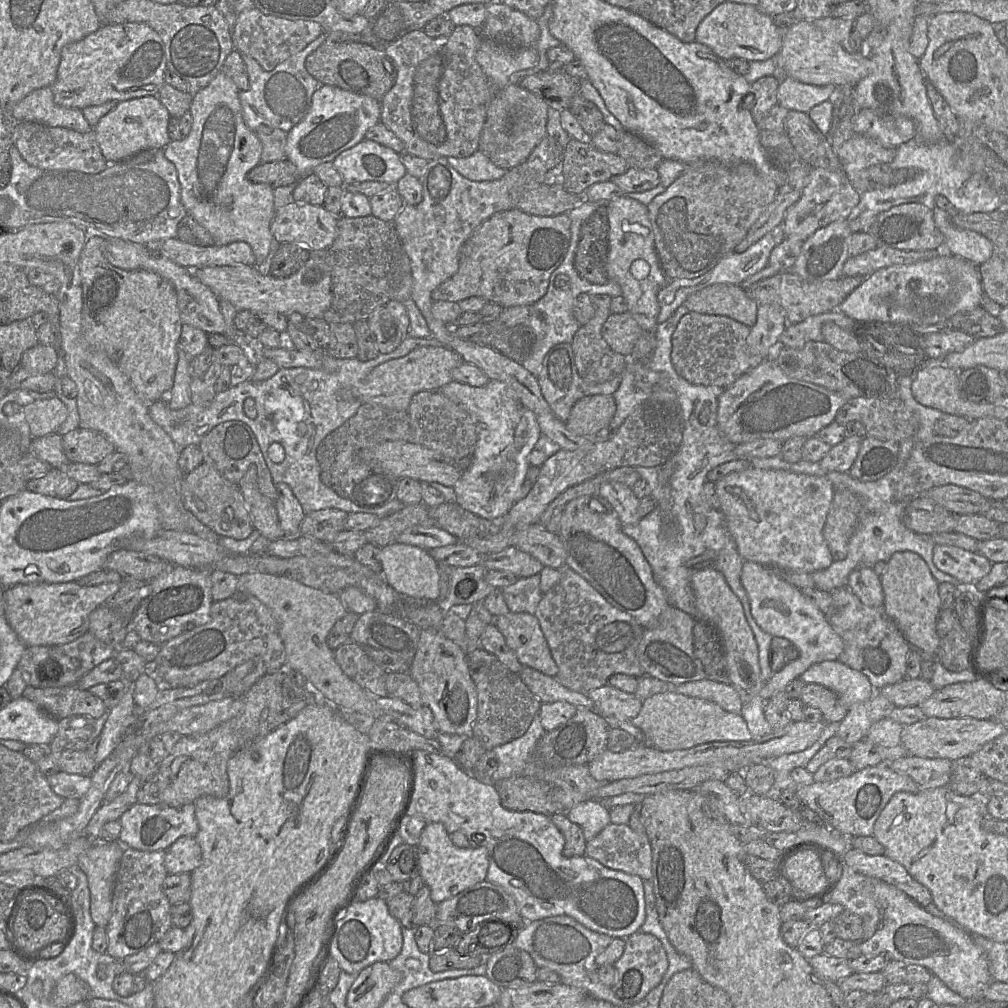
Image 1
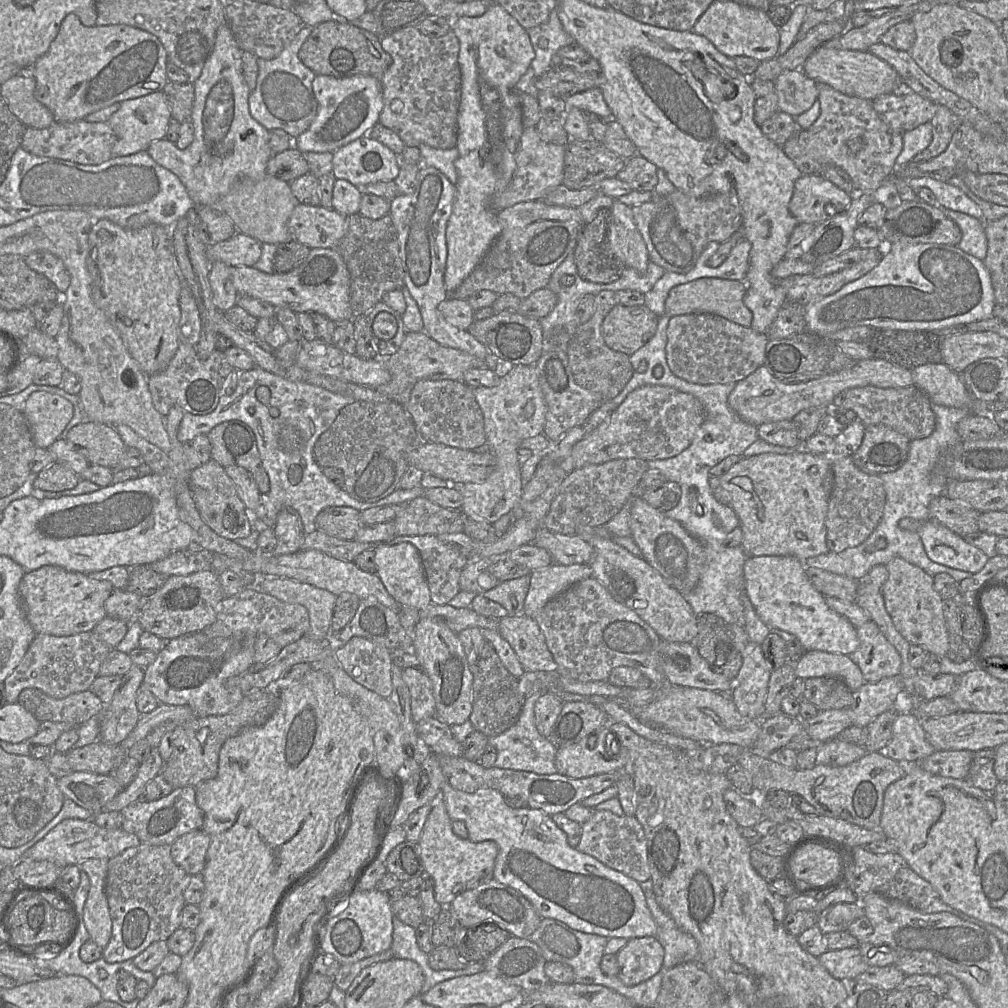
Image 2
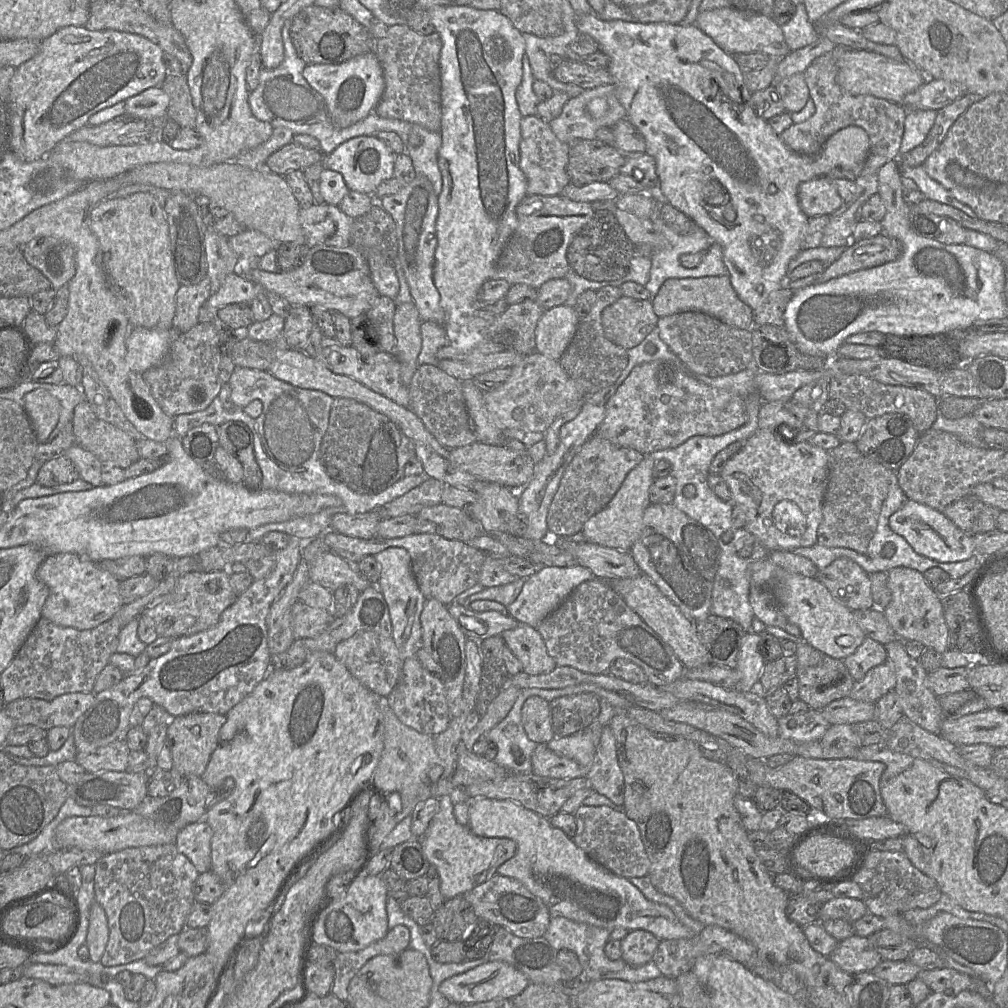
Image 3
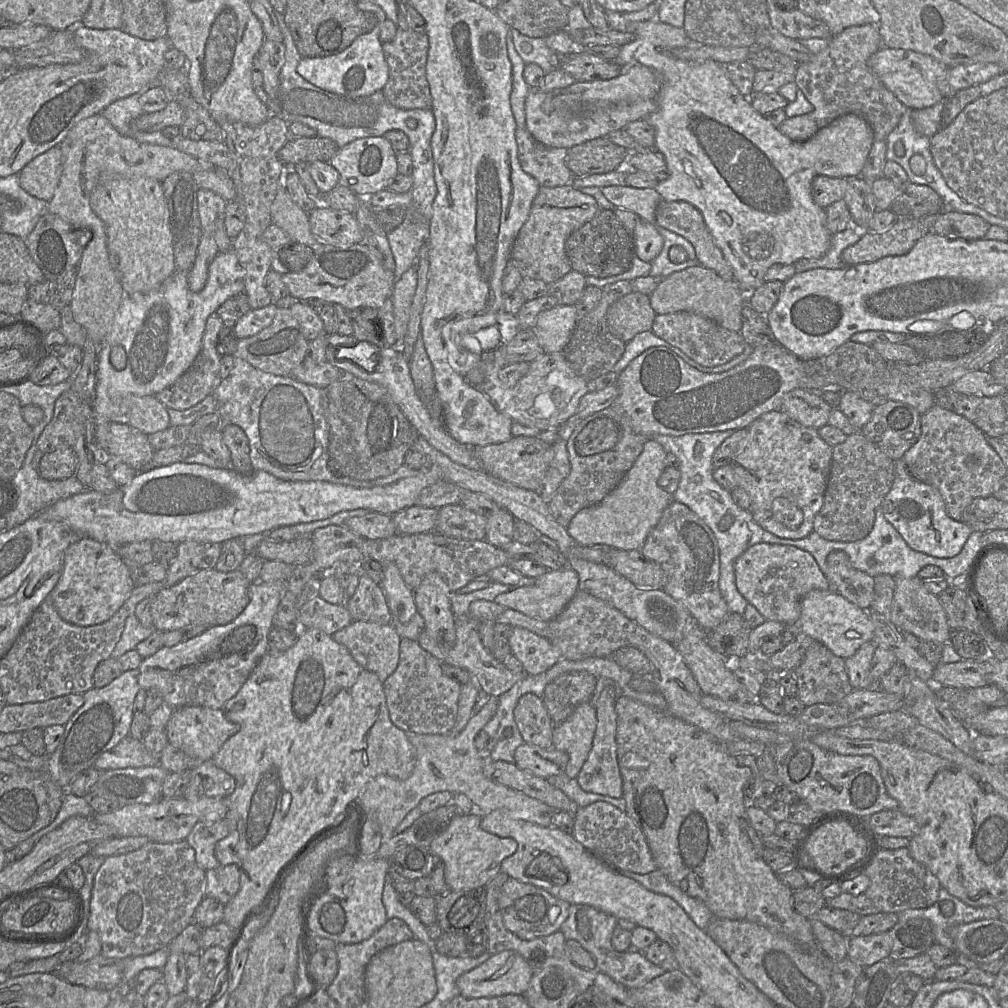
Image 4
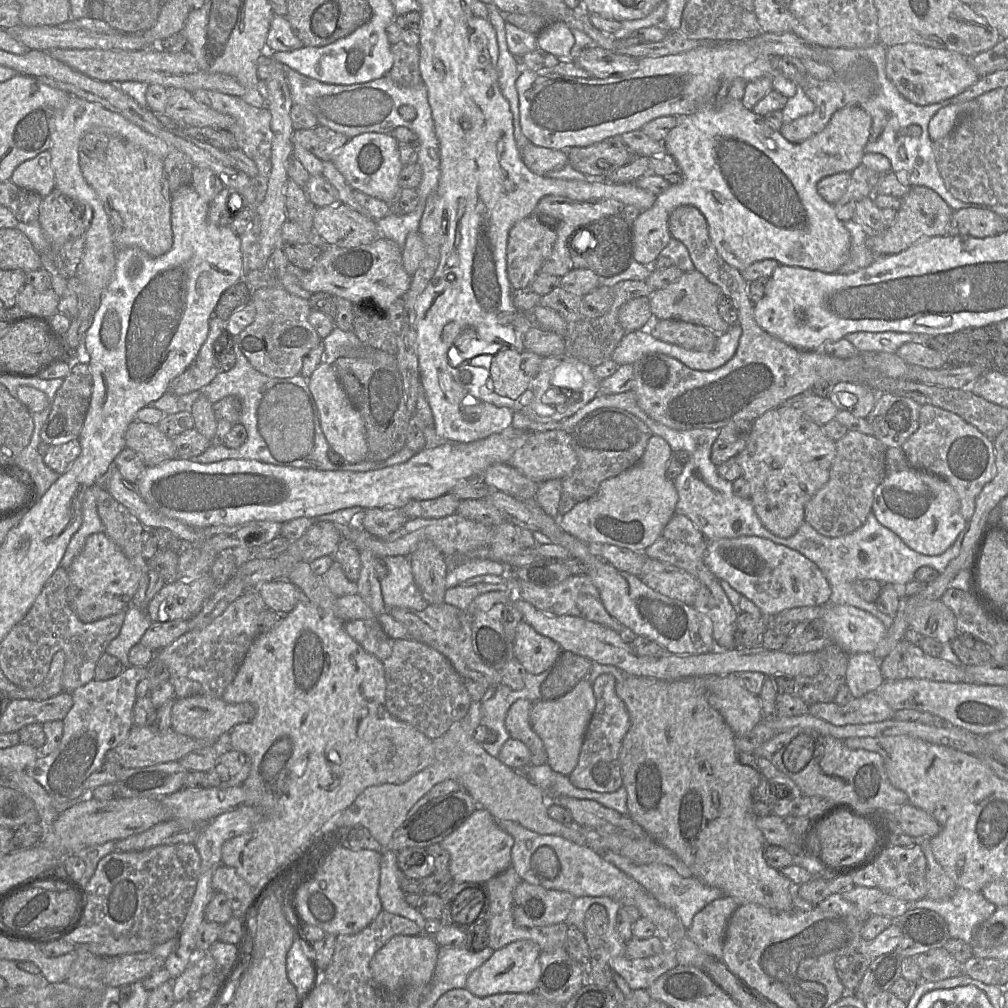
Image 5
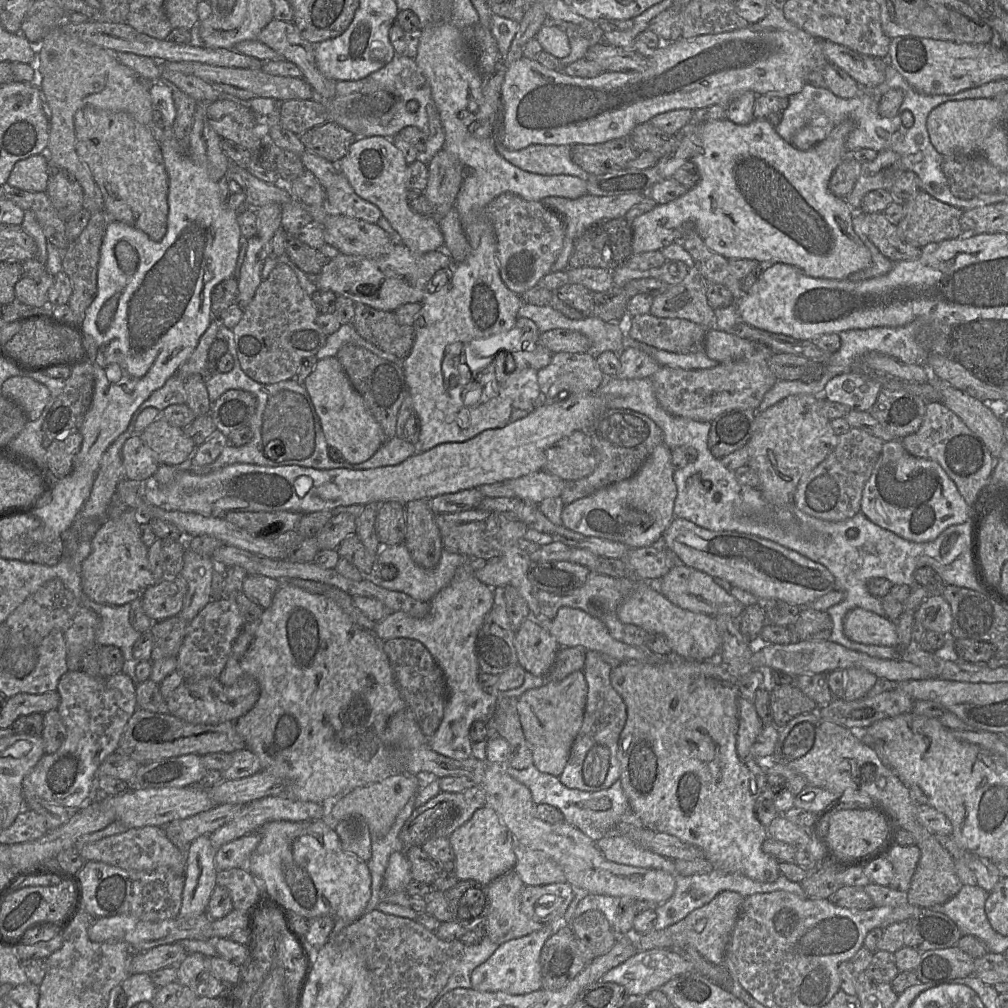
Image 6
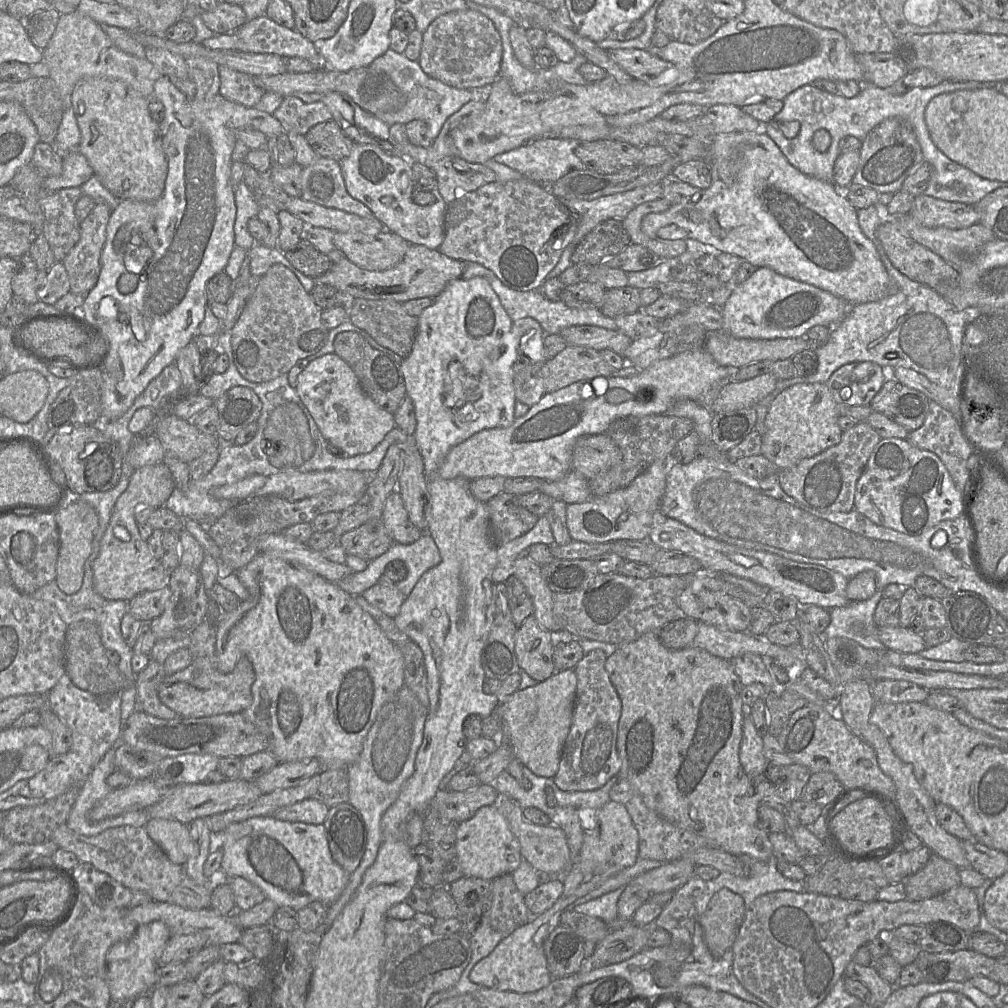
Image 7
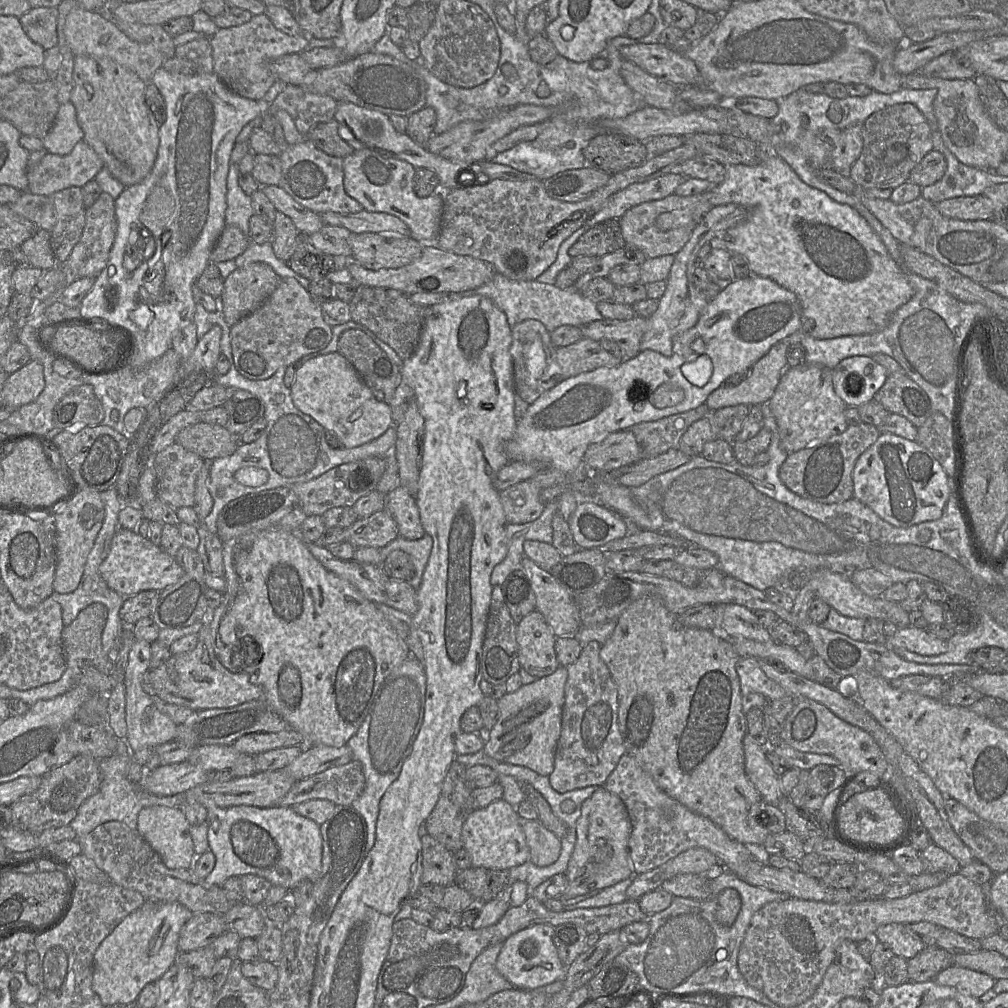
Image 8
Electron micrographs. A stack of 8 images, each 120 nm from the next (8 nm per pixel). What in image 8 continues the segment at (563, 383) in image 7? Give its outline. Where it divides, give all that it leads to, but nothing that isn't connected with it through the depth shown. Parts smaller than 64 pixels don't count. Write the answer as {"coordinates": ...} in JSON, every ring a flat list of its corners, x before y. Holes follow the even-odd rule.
{"coordinates":[[589,338,556,348,555,354,561,380,600,367,614,367,623,360,609,354,599,342]]}

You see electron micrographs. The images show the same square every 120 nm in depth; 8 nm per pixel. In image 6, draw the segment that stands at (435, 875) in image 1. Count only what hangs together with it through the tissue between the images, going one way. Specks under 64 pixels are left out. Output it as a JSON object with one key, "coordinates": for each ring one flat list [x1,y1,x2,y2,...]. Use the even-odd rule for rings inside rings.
{"coordinates":[[490,807,476,810,471,819,456,829,448,839,455,854,454,872,459,880,474,880,488,886,516,865,515,839]]}

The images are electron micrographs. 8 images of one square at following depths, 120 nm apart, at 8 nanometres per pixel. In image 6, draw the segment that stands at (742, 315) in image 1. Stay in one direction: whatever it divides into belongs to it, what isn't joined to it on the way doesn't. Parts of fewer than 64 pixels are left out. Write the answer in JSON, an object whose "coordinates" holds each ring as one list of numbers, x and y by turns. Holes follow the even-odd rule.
{"coordinates":[[695,263,694,268,690,269,689,275,681,283,671,285,666,292,654,297,649,314,661,318,687,319,706,328,713,328,714,309,708,303,704,277,697,271]]}

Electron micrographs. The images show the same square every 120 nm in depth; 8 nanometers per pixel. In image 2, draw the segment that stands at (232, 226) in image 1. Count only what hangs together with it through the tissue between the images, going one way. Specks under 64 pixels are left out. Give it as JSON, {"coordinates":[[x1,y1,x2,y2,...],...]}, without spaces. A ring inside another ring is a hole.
{"coordinates":[[222,23,216,31,213,50,203,66,201,75,193,83,194,104,191,121,194,125,194,139,192,143,185,149,179,149,176,144,164,138,153,141,146,150,156,163,167,168,180,179,193,202,198,205,216,206,217,201,242,177,252,180,263,179,267,175,267,162,273,155,269,146,270,131,250,115,248,98,251,91,243,75,242,53,228,23]]}

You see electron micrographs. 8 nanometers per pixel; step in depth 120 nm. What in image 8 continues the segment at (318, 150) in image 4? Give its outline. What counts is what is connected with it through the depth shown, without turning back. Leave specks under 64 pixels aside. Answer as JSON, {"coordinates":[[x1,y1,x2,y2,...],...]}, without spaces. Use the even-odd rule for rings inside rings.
{"coordinates":[[334,119,316,124,305,137,319,150,333,157,344,159,354,152,354,149,340,137,339,124]]}

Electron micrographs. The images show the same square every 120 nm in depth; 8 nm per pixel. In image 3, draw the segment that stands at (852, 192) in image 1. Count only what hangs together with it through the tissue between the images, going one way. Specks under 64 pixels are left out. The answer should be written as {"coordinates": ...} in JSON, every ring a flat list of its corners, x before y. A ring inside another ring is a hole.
{"coordinates":[[818,177,799,185,799,205,808,218,831,215,843,207,844,202,834,180,829,177]]}

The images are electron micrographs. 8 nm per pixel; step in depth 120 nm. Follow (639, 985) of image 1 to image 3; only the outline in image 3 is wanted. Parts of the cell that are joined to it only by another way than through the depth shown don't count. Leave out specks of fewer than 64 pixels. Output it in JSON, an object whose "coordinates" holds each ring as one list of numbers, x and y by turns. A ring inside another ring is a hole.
{"coordinates":[[632,930,621,941,621,958,630,966,639,967,652,961,660,940,645,930]]}

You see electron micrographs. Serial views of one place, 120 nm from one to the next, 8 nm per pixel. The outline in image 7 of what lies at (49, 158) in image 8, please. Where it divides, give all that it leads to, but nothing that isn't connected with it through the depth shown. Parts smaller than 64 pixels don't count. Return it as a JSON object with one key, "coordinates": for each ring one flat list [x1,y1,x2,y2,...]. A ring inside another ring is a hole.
{"coordinates":[[77,149,63,153,62,172,57,176,44,176,44,190,60,190,70,187,81,187,94,171,84,155]]}

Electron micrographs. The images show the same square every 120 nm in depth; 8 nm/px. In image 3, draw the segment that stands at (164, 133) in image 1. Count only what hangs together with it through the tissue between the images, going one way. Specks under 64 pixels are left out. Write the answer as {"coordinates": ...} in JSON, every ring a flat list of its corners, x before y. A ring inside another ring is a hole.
{"coordinates":[[161,86,151,87,125,101,125,114,134,118,163,119,169,97]]}

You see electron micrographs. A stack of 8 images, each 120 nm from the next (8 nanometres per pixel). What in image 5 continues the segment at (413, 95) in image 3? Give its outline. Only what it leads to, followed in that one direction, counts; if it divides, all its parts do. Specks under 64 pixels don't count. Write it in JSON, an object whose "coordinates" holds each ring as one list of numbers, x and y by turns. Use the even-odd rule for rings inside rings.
{"coordinates":[[401,41,391,46,394,57,393,67,387,74,392,81,403,87,414,87,423,82,420,68,419,46,409,46]]}

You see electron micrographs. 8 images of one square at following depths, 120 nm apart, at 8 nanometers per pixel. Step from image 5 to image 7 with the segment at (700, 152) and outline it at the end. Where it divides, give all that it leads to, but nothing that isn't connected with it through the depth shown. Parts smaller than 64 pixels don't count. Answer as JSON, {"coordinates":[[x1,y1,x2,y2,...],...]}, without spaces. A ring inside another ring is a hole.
{"coordinates":[[762,129,752,132,718,134,715,136,713,141,711,141,707,156,705,158,697,159,706,159,708,162,712,174,711,185,708,188,700,189,698,193,682,202,671,205,670,208,664,212,647,214,642,219,641,229,648,237,658,239,657,231,661,227,675,224,678,229,669,235,667,240,688,238,705,245,710,245,715,248,715,252,725,252,736,255,757,268,768,267,783,276,811,284,822,290,830,292,844,300,849,306,878,301,891,293,891,281,887,270,880,259,875,245,863,234,858,222,857,209,855,209,848,201,844,191,837,188,832,182,826,182,810,175,806,175,792,166,776,143]]}

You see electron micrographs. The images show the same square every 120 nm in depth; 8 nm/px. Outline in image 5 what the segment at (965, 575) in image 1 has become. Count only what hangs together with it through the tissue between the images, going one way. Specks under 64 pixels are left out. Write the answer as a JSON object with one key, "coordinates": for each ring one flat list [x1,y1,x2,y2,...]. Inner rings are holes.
{"coordinates":[[900,447,887,448,885,459,886,474,875,489,872,513,914,551,931,556,942,554,966,525,956,491,945,479,911,467]]}

